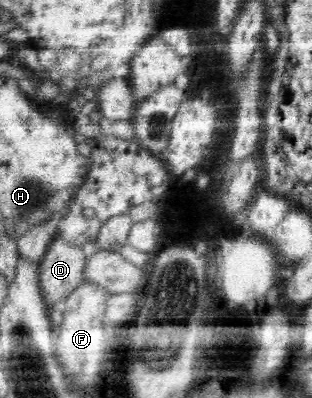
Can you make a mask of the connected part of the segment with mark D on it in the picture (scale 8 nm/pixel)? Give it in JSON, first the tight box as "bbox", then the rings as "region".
{"bbox":[39,236,87,306],"region":[[[57,236],[39,263],[39,285],[46,306],[64,301],[84,280],[87,256],[82,247]]]}

